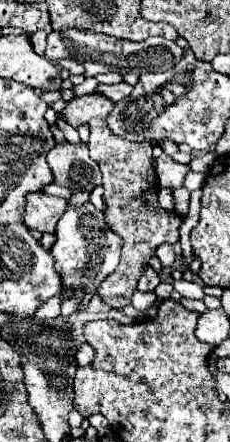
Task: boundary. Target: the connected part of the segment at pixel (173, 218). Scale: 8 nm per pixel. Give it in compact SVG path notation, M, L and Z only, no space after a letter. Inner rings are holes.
M93 118L87 122L89 126L89 154L99 164L103 174L103 202L105 202L105 220L107 226L123 238L121 262L113 274L109 274L103 284L97 286L97 294L111 308L123 308L131 304L131 296L135 292L137 280L143 276L143 270L149 266L149 258L161 244L177 244L179 242L179 226L183 216L175 210L165 210L157 202L157 176L153 168L151 148L153 144L145 142L127 142L111 136L111 130L105 124L105 118Z

